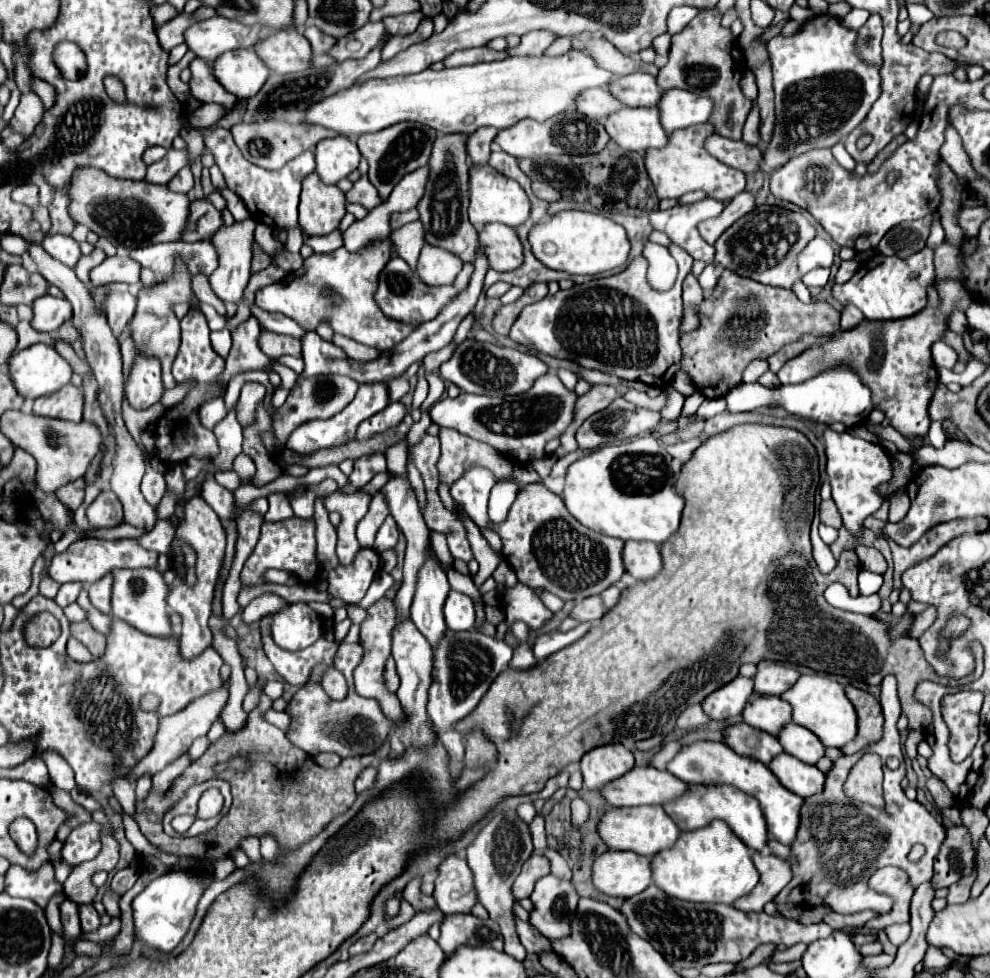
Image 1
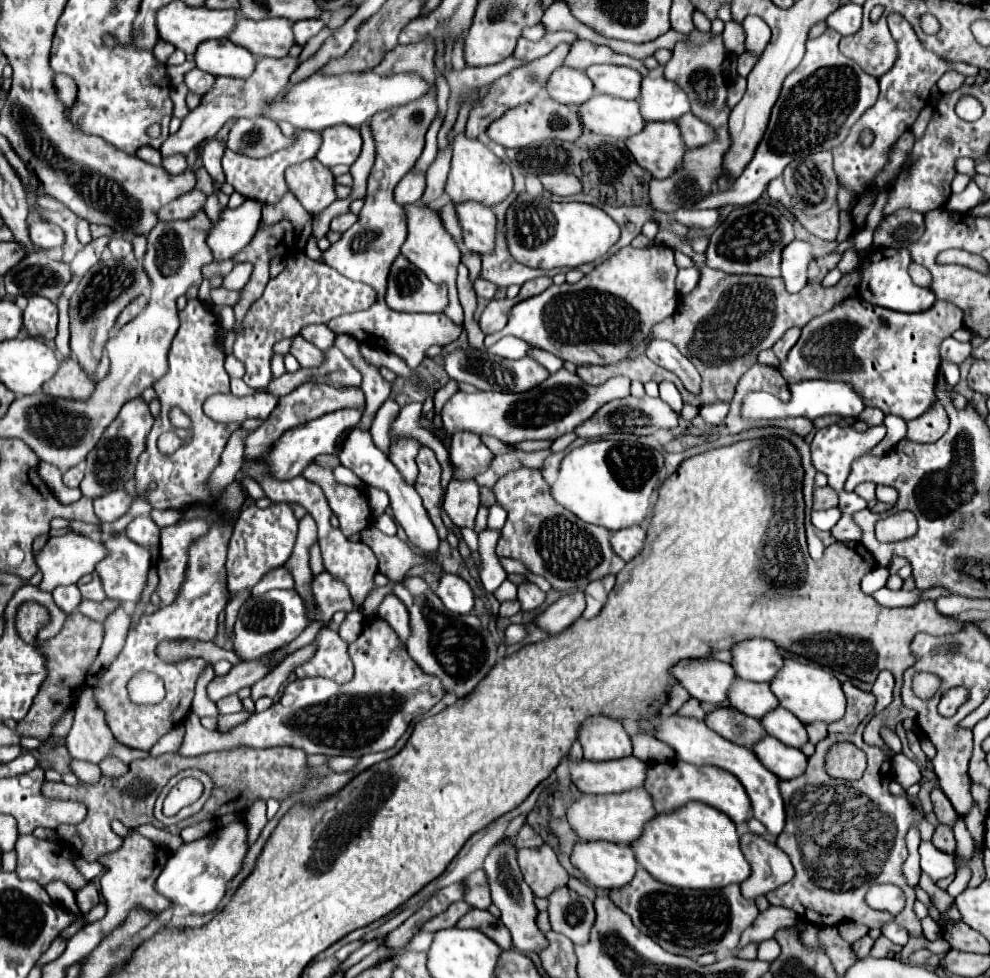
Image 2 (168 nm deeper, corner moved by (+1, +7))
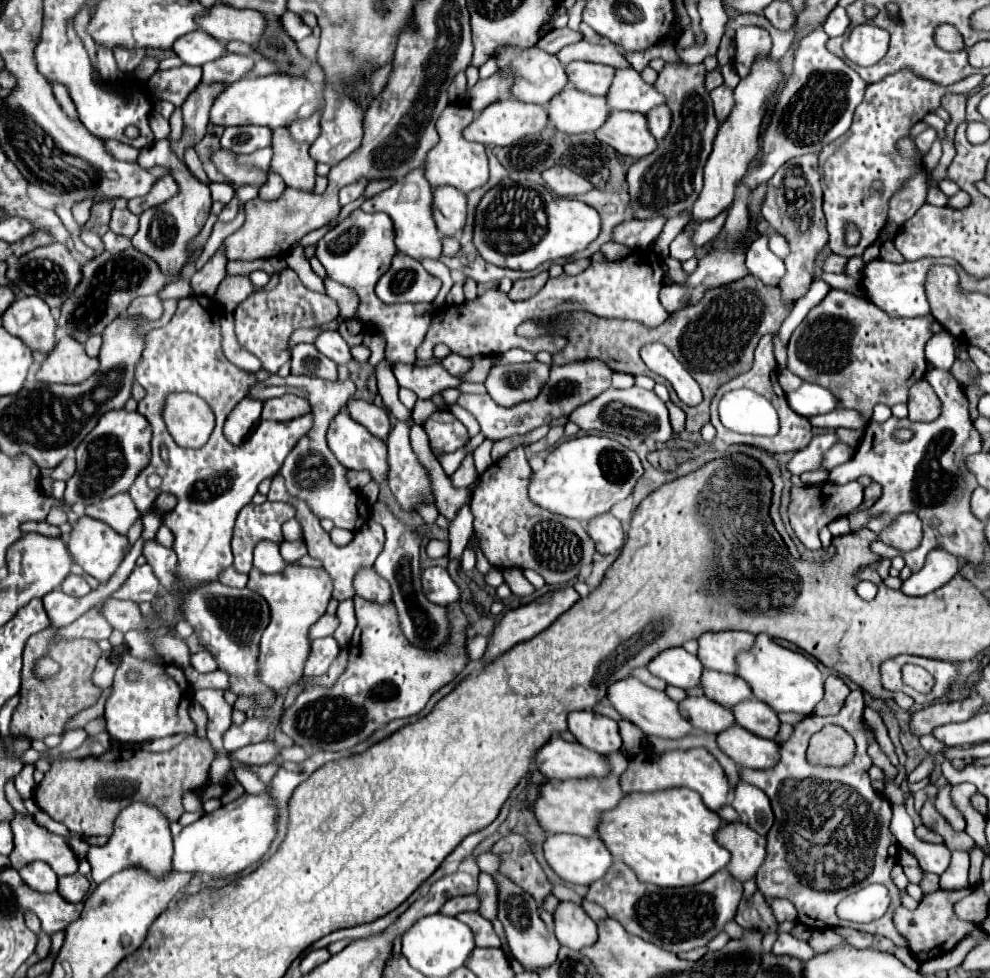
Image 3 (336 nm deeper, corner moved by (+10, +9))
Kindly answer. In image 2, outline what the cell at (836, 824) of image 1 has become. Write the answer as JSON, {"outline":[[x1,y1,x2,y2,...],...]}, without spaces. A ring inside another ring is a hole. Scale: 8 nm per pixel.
{"outline":[[883,670,875,684,873,684,873,694,877,698,874,710,869,714,857,728,855,734,829,734,825,740,821,740,815,748,815,754,809,758,809,766,807,772,801,778,793,778,793,780,781,780,779,788,781,788,781,796,785,800,785,812,787,812,787,824,783,828,783,832,777,838,777,846,791,858,791,864,795,868,795,876,791,882,771,890,767,894,767,900,773,906,785,906,785,908,793,908,801,918,805,918,807,922,823,928,823,926,835,926,843,920,853,920,859,924,867,924,869,928,879,928,883,922,887,920,895,920,899,922,903,928,909,930,909,934,921,934,921,924,915,918,913,912,913,904,915,904,915,890,909,888,903,882,901,876,901,864,907,860,907,846,905,846,905,836,909,832,909,828,913,824,919,826,921,838,931,840,935,826,917,812,917,808,913,806,913,802,909,802,909,798,905,794,901,796,893,796,889,792,889,782,891,782,891,758,893,758,893,750,883,750,877,746,867,746,863,744,863,732,867,722,872,717,887,708,893,702,893,674,889,670],[839,742,851,742,857,748,861,748,865,754,869,754,869,762,867,762,867,770,859,780,839,780,839,778,831,778,825,772,825,760,827,760,827,750,831,744,839,744],[871,884,895,884,903,890,905,894,905,908,897,914,897,916,889,916,889,912,881,912,881,910,873,910,871,906,865,904,865,892,869,890]]}

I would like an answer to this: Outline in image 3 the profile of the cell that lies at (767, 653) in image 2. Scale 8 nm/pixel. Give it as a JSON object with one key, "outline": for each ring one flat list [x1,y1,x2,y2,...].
{"outline":[[704,632,698,638,698,658,704,668,736,674,736,654,748,650,752,642,748,632]]}

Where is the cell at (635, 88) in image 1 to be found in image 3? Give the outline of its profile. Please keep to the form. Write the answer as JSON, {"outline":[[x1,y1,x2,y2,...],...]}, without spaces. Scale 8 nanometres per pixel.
{"outline":[[570,62,566,64,566,74,570,74,568,80,576,86,576,90,592,96,604,96,610,88,614,68,594,62]]}

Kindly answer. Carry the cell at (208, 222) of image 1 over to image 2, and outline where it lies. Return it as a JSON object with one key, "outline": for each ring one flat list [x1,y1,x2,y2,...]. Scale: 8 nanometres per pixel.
{"outline":[[191,190,187,194,183,194,181,198,173,200,171,204,167,204,165,208,161,208,159,220,167,220,167,222,189,220,205,208,205,200,207,200,207,196,201,190]]}

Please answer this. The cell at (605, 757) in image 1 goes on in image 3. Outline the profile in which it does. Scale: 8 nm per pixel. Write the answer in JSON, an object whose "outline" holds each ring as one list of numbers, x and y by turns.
{"outline":[[592,710,568,714,568,730,582,746,600,754,616,752,622,746,618,724,612,718,606,718]]}

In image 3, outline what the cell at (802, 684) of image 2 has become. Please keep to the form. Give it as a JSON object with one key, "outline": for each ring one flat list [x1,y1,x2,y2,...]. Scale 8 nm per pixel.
{"outline":[[758,634,752,650,742,650,736,656,736,666,736,674,752,686,754,696,766,702,774,712,798,712,808,716,824,696,824,678,812,659,802,652,792,652,776,644,766,634]]}

